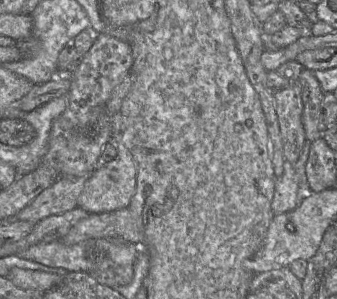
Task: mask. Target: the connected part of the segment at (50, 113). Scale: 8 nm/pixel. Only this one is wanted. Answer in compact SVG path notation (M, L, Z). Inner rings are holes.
M67 95L54 98L31 112L24 114L26 120L36 132L39 148L45 147L45 155L48 150L49 134L53 121L60 116L67 106Z

